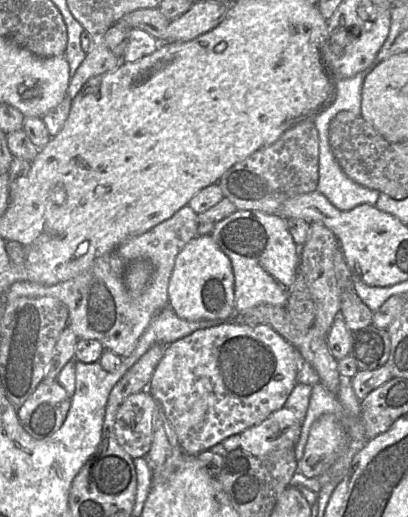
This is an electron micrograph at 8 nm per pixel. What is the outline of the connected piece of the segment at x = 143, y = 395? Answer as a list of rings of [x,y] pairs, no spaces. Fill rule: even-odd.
[[[148,389],[128,396],[119,406],[114,424],[116,439],[133,459],[147,457],[153,440],[158,402]]]

